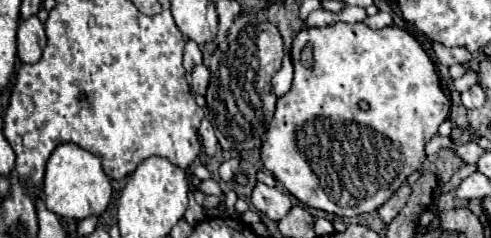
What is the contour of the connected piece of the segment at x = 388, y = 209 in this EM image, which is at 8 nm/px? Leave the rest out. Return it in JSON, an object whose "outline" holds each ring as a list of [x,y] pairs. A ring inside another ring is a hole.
{"outline":[[[404,183],[380,209],[378,209],[378,215],[380,215],[380,219],[382,221],[392,221],[398,213],[400,213],[400,209],[406,205],[406,201],[408,201],[408,197],[410,197],[410,193],[412,193],[412,189],[410,189],[410,185],[408,183]]]}

